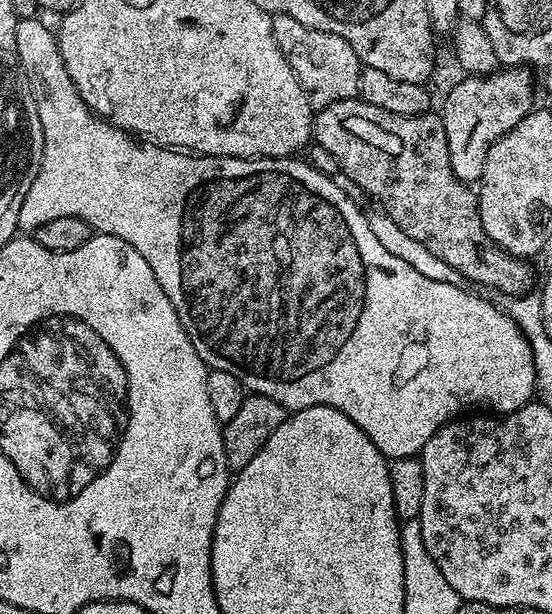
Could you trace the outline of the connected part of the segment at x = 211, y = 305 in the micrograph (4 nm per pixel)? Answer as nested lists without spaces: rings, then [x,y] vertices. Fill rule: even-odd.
[[[20,19],[17,23],[17,54],[31,83],[43,135],[41,166],[37,170],[37,178],[33,178],[33,186],[29,186],[29,194],[25,194],[25,202],[21,202],[19,228],[24,233],[35,233],[41,222],[50,222],[53,218],[76,216],[89,222],[89,226],[96,233],[116,236],[129,242],[129,246],[133,246],[137,254],[141,254],[141,258],[149,262],[153,274],[157,274],[161,290],[165,290],[169,302],[173,302],[177,318],[181,318],[181,326],[191,336],[197,354],[208,369],[229,370],[229,374],[240,380],[248,393],[273,398],[288,410],[318,404],[341,410],[349,419],[357,422],[357,426],[361,426],[365,434],[369,434],[373,446],[377,446],[377,450],[381,450],[381,454],[386,456],[388,461],[419,456],[425,442],[433,438],[437,429],[471,410],[466,408],[471,408],[474,404],[488,404],[492,413],[506,414],[532,403],[536,391],[531,347],[522,330],[502,307],[498,308],[479,296],[470,296],[465,290],[466,287],[458,284],[433,282],[433,278],[417,274],[417,270],[413,270],[409,262],[401,262],[401,258],[389,254],[389,250],[381,246],[381,241],[373,234],[373,230],[369,230],[367,212],[351,201],[345,191],[335,186],[332,177],[318,172],[306,159],[246,160],[236,156],[201,156],[154,142],[144,142],[130,132],[114,128],[112,124],[96,116],[80,98],[79,91],[69,78],[69,70],[65,70],[56,33],[52,29],[50,32],[40,20]]]

